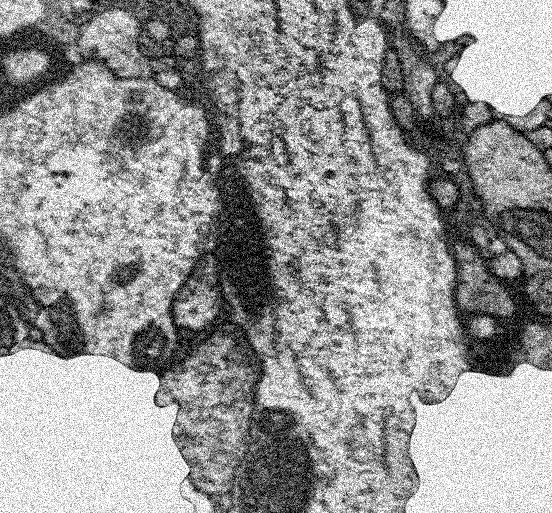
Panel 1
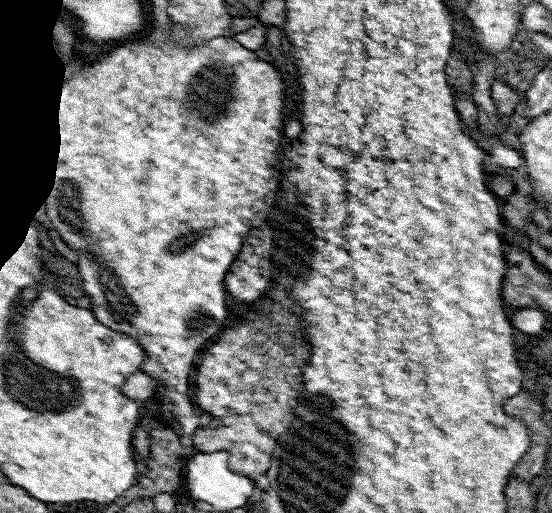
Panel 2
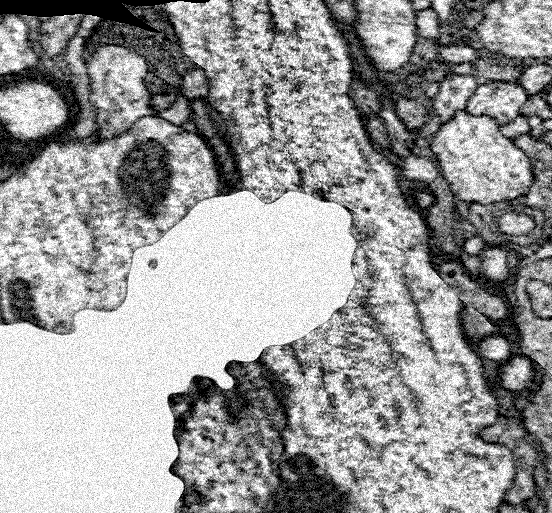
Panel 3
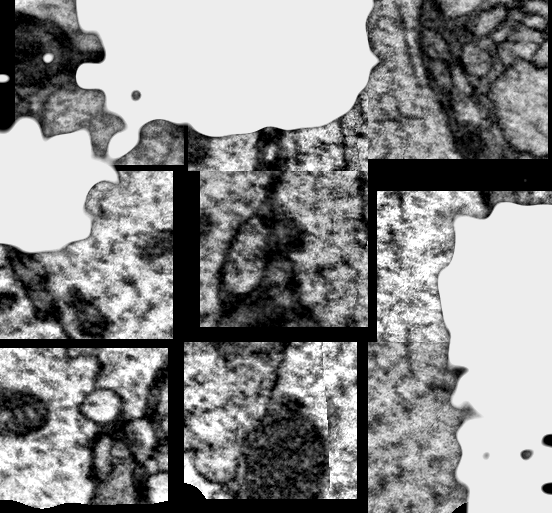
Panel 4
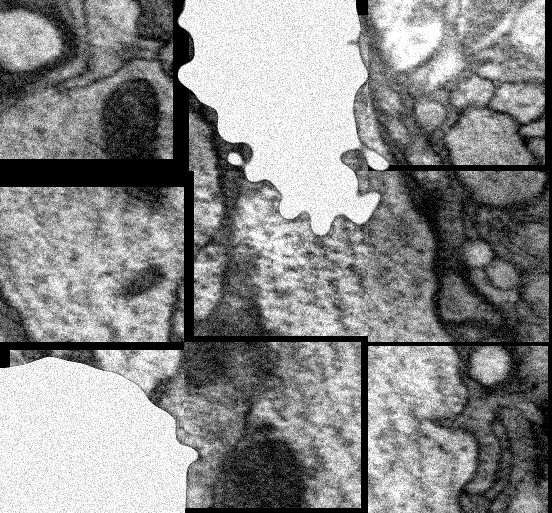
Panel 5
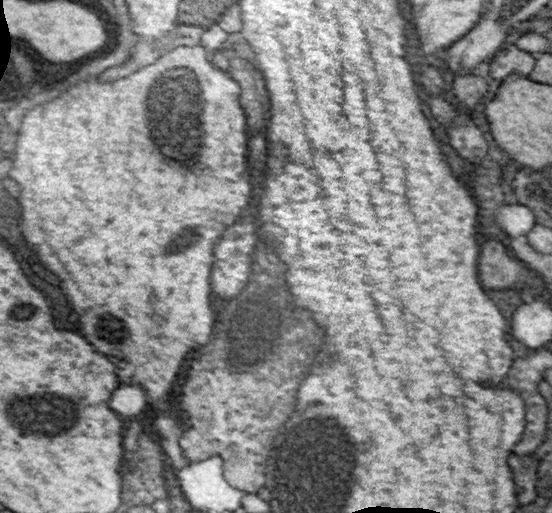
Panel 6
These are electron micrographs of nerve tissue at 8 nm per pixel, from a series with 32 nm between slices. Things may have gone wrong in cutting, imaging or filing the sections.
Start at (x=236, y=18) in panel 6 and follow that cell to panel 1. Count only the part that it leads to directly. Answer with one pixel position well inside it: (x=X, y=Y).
(x=189, y=47)

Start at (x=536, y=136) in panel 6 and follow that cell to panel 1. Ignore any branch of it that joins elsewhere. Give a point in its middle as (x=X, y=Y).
(x=507, y=170)

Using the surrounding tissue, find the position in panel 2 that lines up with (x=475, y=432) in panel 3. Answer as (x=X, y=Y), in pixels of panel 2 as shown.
(x=497, y=400)

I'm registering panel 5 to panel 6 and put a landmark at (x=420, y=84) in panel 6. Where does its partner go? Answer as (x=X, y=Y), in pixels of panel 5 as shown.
(x=380, y=109)

